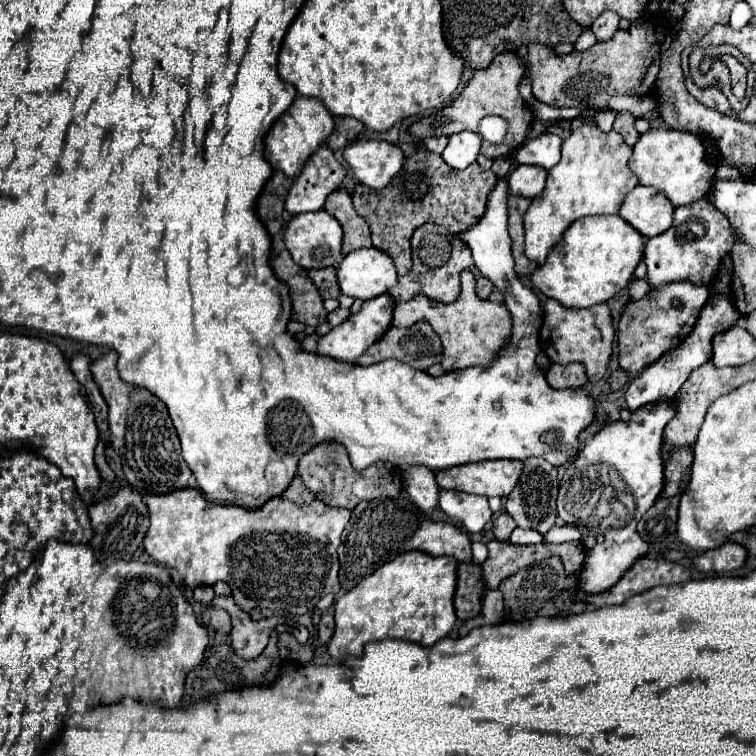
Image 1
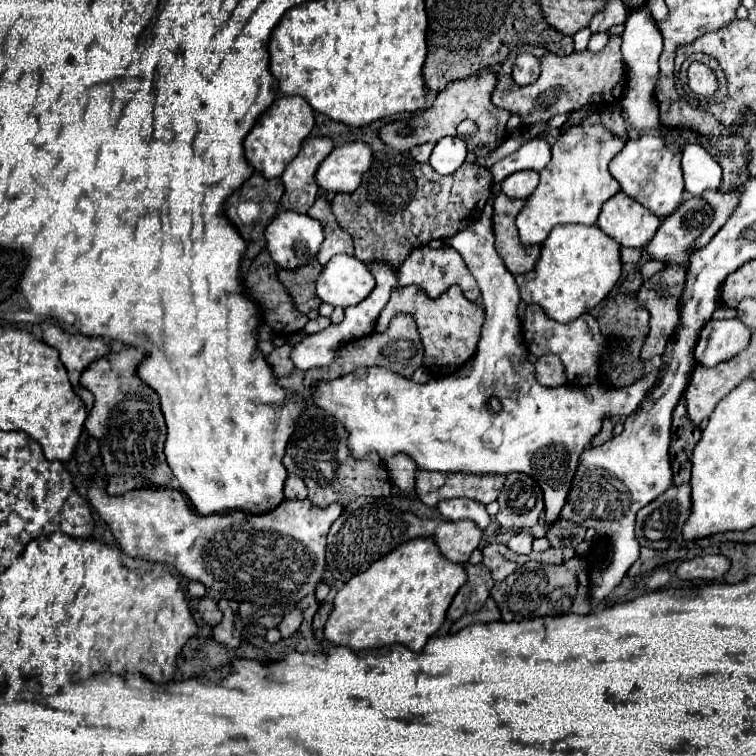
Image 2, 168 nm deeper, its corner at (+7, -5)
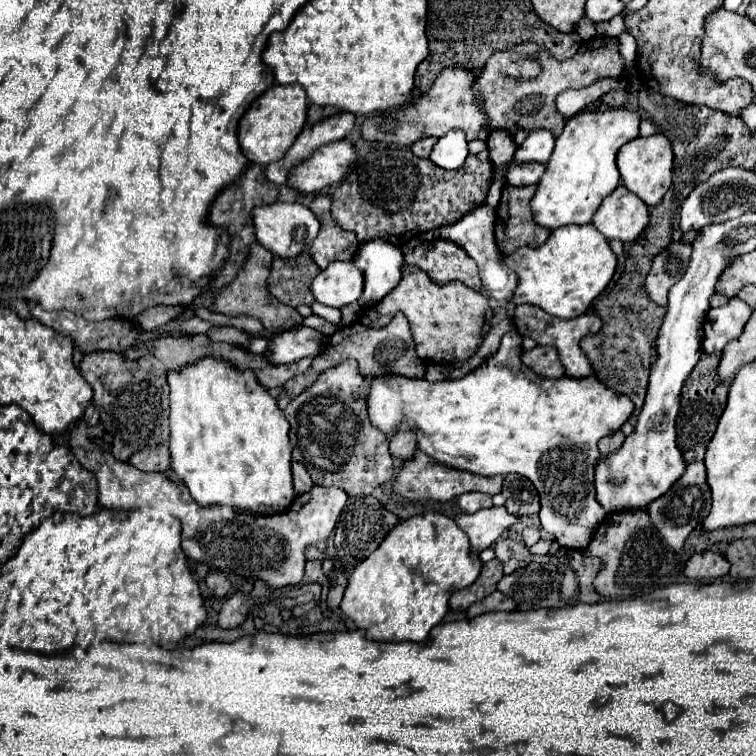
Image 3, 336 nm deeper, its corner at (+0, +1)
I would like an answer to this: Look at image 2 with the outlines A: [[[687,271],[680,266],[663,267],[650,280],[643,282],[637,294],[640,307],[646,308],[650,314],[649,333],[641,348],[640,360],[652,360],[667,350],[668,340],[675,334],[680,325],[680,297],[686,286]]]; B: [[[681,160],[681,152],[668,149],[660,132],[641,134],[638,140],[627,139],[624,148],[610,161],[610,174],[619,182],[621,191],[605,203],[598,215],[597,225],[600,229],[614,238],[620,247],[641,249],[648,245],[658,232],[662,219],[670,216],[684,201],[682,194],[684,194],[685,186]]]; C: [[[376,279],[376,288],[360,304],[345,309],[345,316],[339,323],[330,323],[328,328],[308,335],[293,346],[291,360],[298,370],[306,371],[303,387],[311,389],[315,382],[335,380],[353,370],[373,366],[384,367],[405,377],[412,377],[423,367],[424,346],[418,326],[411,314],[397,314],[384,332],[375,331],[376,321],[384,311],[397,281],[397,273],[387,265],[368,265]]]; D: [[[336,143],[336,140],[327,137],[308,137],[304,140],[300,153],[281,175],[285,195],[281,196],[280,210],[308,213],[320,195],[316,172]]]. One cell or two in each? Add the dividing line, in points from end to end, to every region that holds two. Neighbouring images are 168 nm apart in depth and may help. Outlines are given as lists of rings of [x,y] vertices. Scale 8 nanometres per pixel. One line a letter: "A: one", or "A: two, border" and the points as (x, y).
A: one
B: two, border (621, 191), (647, 207), (661, 220)
C: two, border (375, 331), (344, 343), (327, 365), (313, 367), (306, 371)
D: one

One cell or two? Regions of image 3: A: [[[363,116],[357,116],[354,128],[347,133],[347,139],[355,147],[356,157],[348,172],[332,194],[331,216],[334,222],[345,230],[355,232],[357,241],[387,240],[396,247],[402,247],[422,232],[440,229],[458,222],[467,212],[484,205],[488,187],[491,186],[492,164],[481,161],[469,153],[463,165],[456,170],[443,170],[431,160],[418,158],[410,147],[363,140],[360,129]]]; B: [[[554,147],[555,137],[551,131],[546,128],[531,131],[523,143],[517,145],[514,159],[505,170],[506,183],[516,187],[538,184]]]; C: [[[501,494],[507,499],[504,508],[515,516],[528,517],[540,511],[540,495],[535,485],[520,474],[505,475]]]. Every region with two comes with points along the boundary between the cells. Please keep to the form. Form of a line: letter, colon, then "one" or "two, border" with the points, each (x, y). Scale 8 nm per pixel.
A: one
B: two, border (513, 160), (538, 161), (544, 165)
C: one

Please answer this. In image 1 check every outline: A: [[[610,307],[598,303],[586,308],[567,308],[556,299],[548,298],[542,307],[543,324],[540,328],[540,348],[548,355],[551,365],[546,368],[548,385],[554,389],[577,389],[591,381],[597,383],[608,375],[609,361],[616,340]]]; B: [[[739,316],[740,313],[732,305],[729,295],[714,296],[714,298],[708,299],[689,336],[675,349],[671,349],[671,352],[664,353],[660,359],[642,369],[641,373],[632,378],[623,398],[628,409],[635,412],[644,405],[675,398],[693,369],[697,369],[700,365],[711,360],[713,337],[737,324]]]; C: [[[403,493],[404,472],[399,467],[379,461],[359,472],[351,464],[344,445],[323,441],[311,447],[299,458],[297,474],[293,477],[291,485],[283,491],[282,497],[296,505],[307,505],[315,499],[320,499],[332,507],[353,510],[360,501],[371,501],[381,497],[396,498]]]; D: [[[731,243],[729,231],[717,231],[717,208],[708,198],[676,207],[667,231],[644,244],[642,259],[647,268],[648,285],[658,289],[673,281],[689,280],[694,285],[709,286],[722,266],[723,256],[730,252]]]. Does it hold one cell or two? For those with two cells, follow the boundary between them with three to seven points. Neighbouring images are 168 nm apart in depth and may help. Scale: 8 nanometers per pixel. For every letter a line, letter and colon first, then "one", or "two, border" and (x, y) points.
A: two, border (552, 363), (576, 361), (584, 368), (588, 380)
B: one
C: two, border (297, 474), (306, 486), (316, 498)
D: one

